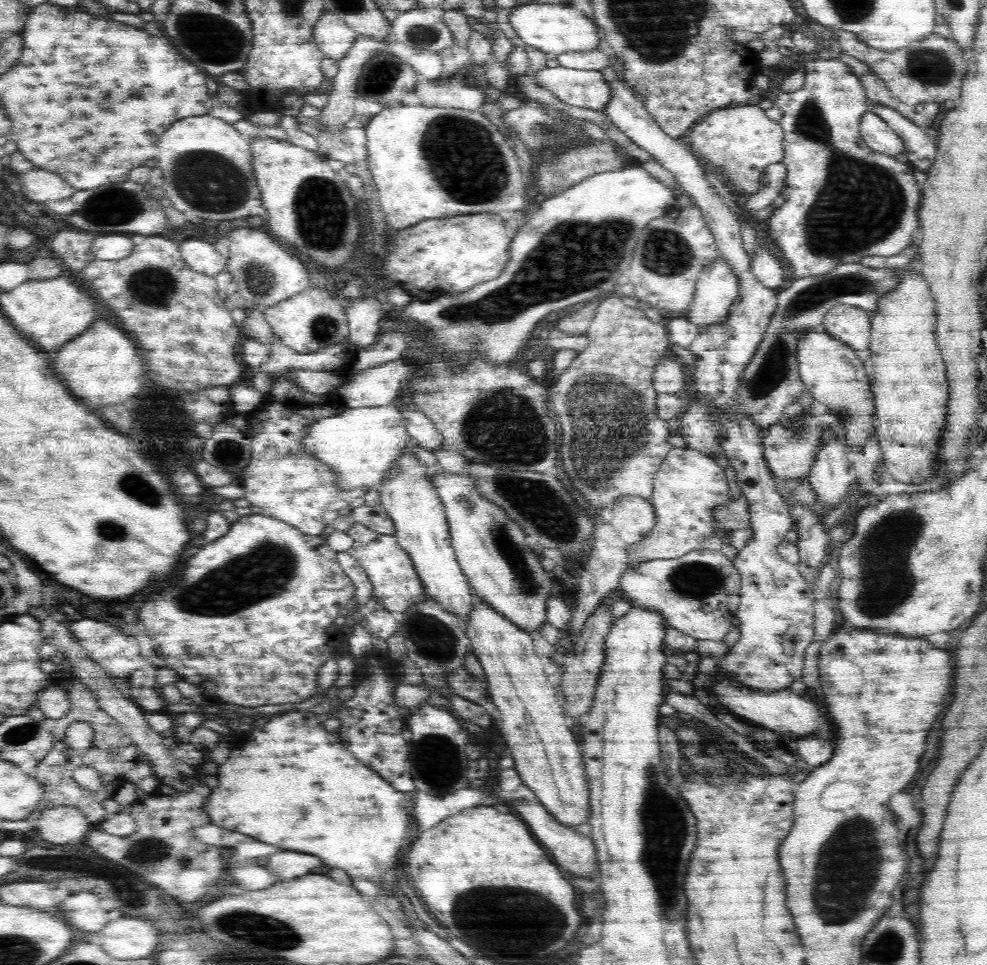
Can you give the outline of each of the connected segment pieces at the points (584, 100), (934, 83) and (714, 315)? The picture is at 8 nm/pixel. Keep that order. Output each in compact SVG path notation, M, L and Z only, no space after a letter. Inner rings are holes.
M554 66L542 68L534 74L536 84L553 92L562 102L604 110L611 97L611 88L596 70L577 70Z
M831 30L828 36L830 34L836 34L835 39L846 54L862 61L866 69L884 81L898 100L908 105L942 103L960 96L963 78L967 73L967 57L954 40L949 41L932 32L924 40L912 42L908 48L886 51L870 48L852 32Z
M722 258L716 259L700 272L694 301L684 316L703 328L720 324L727 319L740 292L741 285L731 264Z

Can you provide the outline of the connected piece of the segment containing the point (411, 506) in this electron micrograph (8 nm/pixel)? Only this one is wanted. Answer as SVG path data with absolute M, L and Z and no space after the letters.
M411 448L404 452L404 456L396 462L396 468L390 470L388 478L384 478L382 486L377 489L380 504L394 521L398 545L409 554L427 598L435 600L442 610L467 622L476 596L452 549L445 506L428 477L428 467L411 454Z

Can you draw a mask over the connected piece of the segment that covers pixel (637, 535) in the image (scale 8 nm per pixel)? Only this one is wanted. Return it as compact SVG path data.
M622 496L612 504L611 510L613 514L609 523L628 549L638 545L654 528L655 510L648 498Z

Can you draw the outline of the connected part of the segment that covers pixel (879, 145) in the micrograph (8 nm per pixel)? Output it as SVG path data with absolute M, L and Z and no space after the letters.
M869 110L859 121L861 138L873 151L887 155L888 158L904 152L901 136L876 113Z

